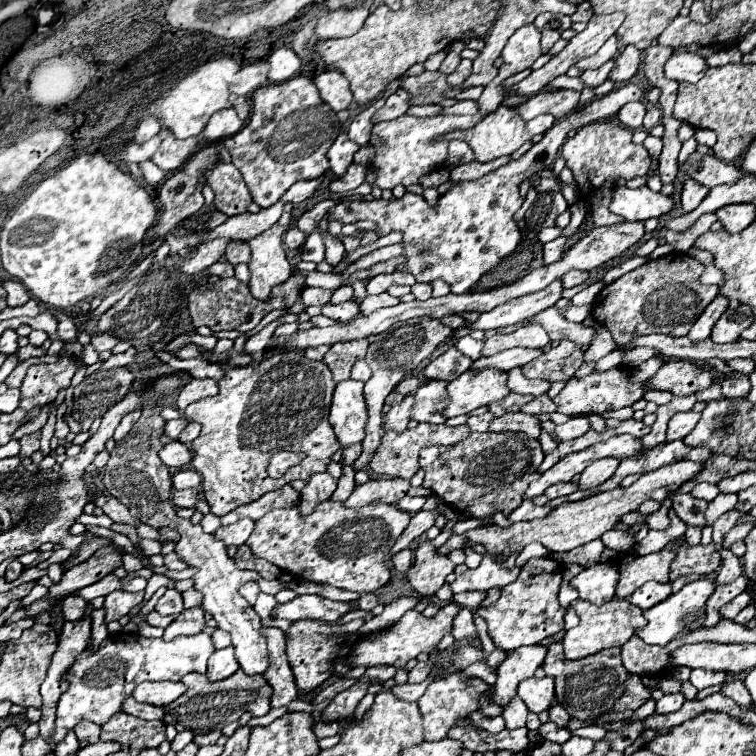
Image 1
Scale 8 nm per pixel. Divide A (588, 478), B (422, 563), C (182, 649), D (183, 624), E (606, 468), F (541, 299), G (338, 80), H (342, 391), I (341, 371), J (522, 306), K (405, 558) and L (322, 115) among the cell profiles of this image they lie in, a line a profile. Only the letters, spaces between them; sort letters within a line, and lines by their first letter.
A E
B
C
D
F J
G
H
I
K
L

